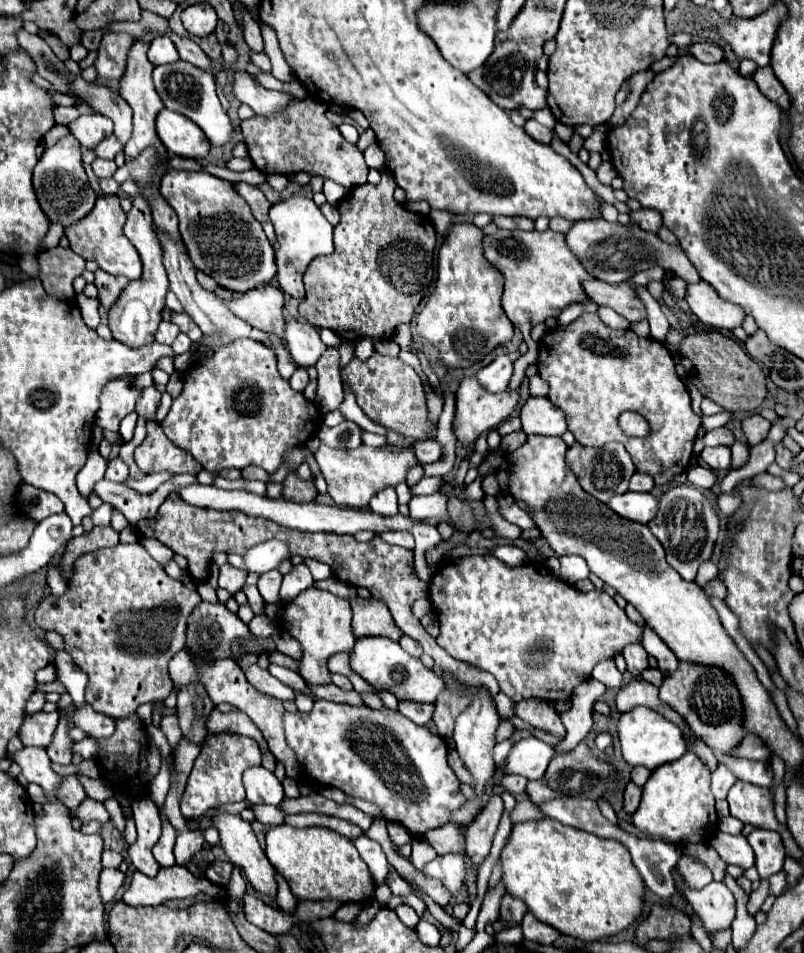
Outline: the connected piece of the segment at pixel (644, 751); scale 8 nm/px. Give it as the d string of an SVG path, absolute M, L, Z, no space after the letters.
M634 707L632 711L622 713L618 719L618 737L620 737L620 745L622 745L622 755L624 755L626 763L630 763L632 767L644 765L654 771L660 765L680 759L688 751L686 739L682 735L682 731L678 729L678 725L674 725L664 715L660 715L658 711L652 711L648 707Z

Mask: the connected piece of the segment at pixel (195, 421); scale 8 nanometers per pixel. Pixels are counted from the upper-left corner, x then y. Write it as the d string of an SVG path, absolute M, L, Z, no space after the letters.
M238 339L230 345L224 345L222 349L216 349L210 359L190 367L182 393L172 401L170 413L160 425L166 437L174 445L190 451L206 471L218 473L224 467L242 469L256 465L272 475L284 463L288 449L302 447L308 439L316 437L318 429L322 427L322 415L320 409L304 397L304 393L294 391L290 383L278 373L276 355L266 343L254 339Z

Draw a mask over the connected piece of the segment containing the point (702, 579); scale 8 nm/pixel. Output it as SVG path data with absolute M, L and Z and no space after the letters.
M706 561L706 563L702 563L700 569L698 569L696 583L698 583L700 587L704 587L704 585L706 585L710 579L714 579L714 577L718 577L718 567L716 567L712 561Z

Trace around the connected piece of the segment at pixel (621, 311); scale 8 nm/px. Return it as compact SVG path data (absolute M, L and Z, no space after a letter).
M590 279L590 281L584 281L582 287L590 301L594 301L596 305L614 309L618 315L626 317L628 321L640 321L646 317L644 305L636 297L634 287L628 283L610 285L610 283L604 283L598 279Z

